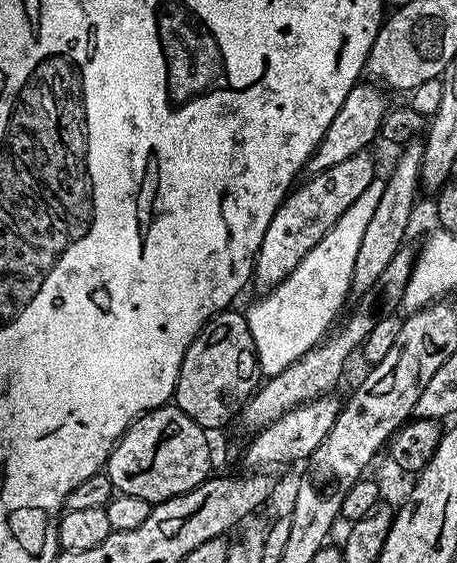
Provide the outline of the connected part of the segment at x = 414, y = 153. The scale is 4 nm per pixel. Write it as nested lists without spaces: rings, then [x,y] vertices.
[[[419,140],[408,142],[402,147],[400,159],[385,178],[385,192],[381,192],[381,200],[365,227],[365,236],[361,239],[361,248],[357,251],[357,261],[353,264],[353,280],[351,294],[358,296],[374,284],[377,276],[385,272],[389,260],[393,260],[400,246],[408,241],[407,229],[411,226],[411,209],[415,206],[415,197],[421,191],[421,160],[423,145]]]

